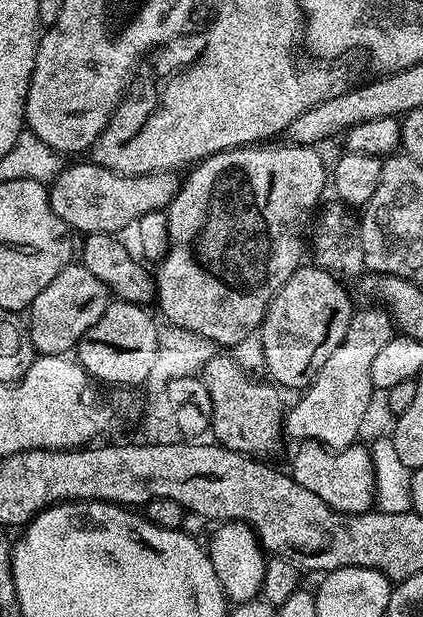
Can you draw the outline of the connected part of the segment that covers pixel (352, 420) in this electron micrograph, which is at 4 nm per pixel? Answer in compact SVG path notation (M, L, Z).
M359 307L355 311L340 346L336 346L336 350L332 350L331 356L324 361L324 366L320 366L314 381L308 387L301 389L299 396L302 397L291 408L289 405L284 416L284 432L289 439L291 436L294 442L315 440L316 443L323 444L331 450L349 448L359 439L360 422L363 420L364 413L367 412L370 399L376 393L372 382L372 361L376 359L376 353L396 335L394 321L391 320L389 312L385 307L374 307L378 308Z

